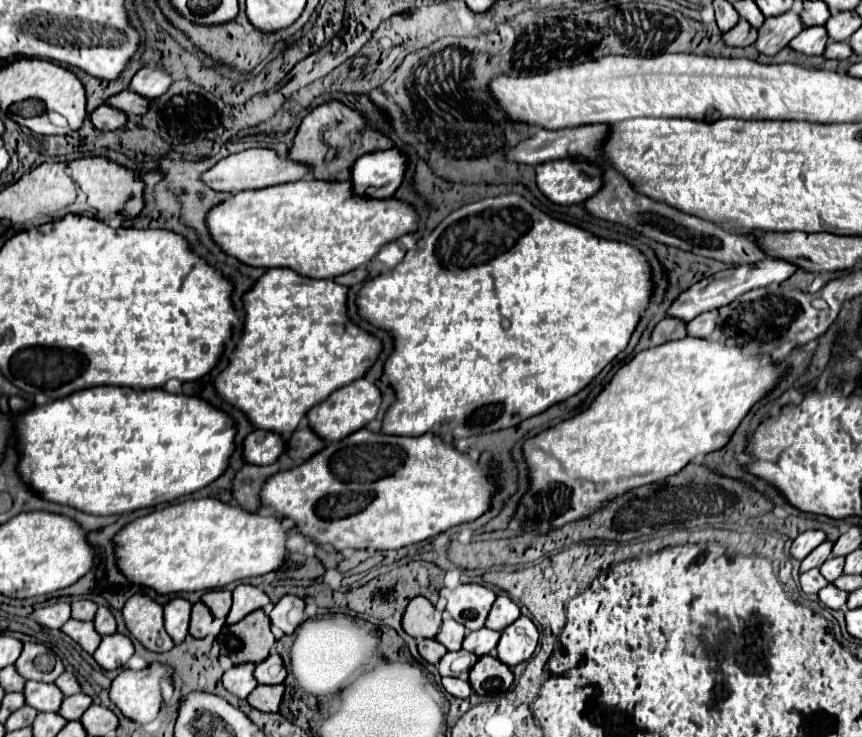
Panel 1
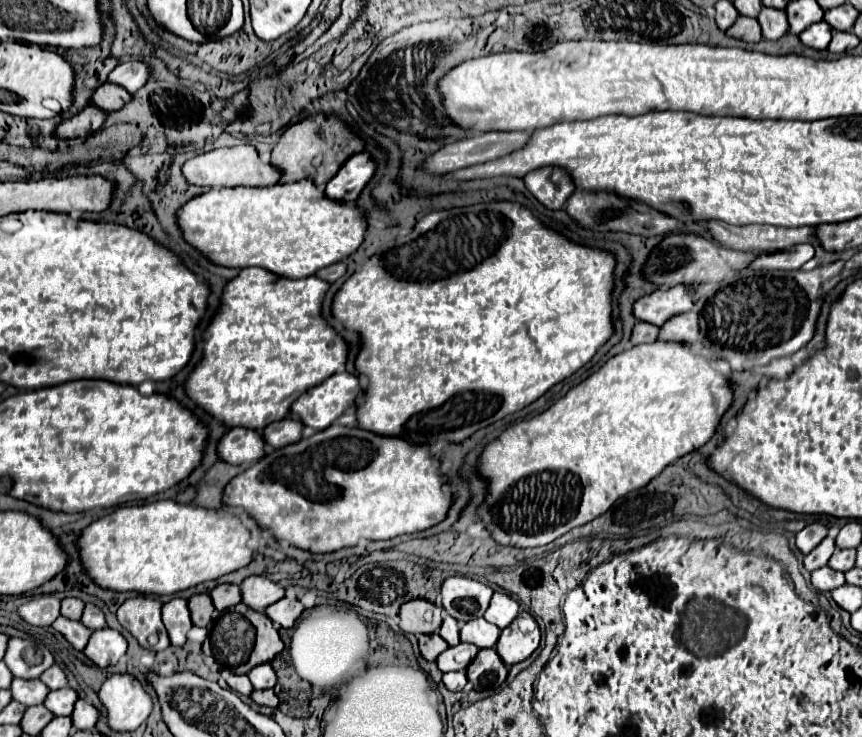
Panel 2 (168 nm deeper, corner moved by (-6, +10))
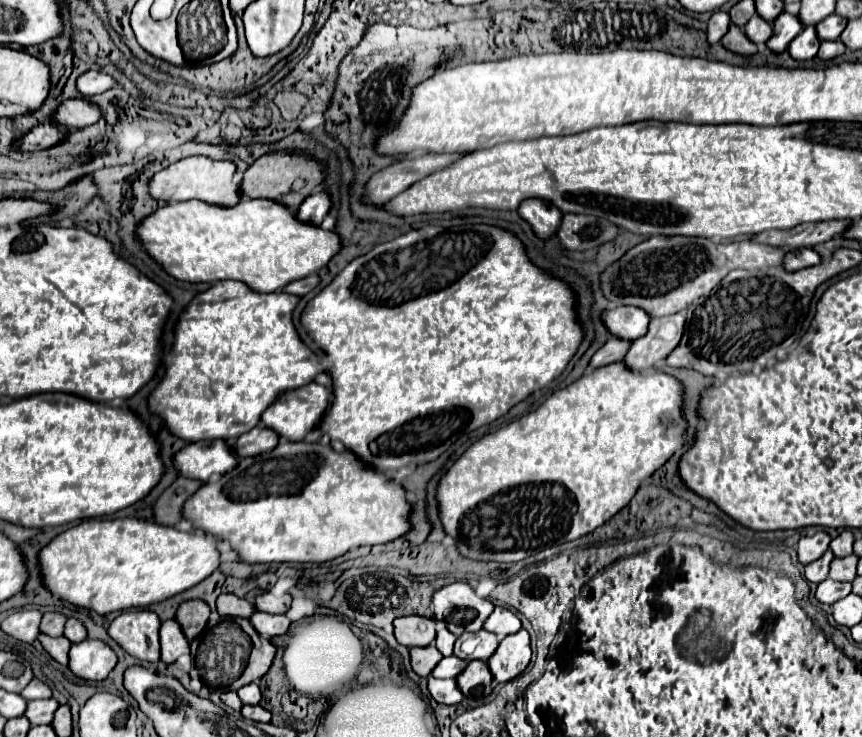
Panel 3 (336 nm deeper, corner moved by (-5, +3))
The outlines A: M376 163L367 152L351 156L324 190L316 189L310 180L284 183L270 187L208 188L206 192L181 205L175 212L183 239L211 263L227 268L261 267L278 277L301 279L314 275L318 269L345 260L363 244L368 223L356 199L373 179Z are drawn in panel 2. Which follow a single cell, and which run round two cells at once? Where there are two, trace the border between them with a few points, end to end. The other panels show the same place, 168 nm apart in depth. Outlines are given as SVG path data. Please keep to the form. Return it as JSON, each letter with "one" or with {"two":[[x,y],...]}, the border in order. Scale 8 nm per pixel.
{"A":{"two":[[324,190],[323,194],[330,200],[340,203],[355,202]]}}

